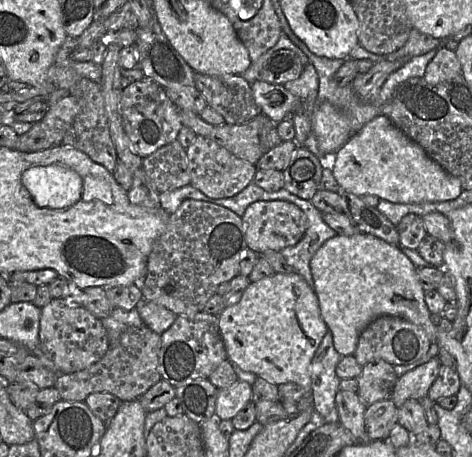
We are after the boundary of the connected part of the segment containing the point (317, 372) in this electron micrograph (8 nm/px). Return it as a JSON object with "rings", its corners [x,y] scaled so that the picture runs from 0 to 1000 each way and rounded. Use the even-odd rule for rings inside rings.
{"rings":[[[693,716],[691,731],[672,761],[657,796],[661,871],[669,912],[693,926],[718,923],[710,867],[718,853],[718,840],[722,834],[722,829],[712,821],[712,801],[722,781],[725,779],[708,761],[706,735]]]}

